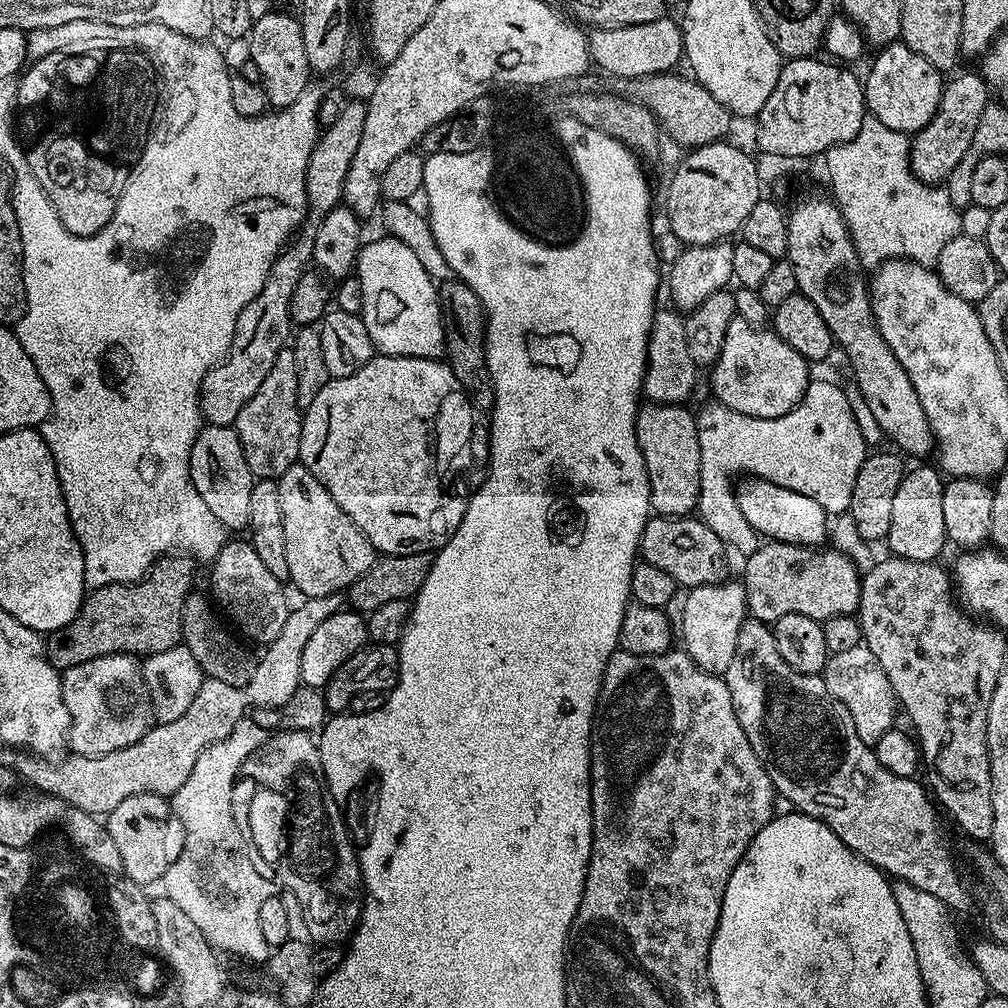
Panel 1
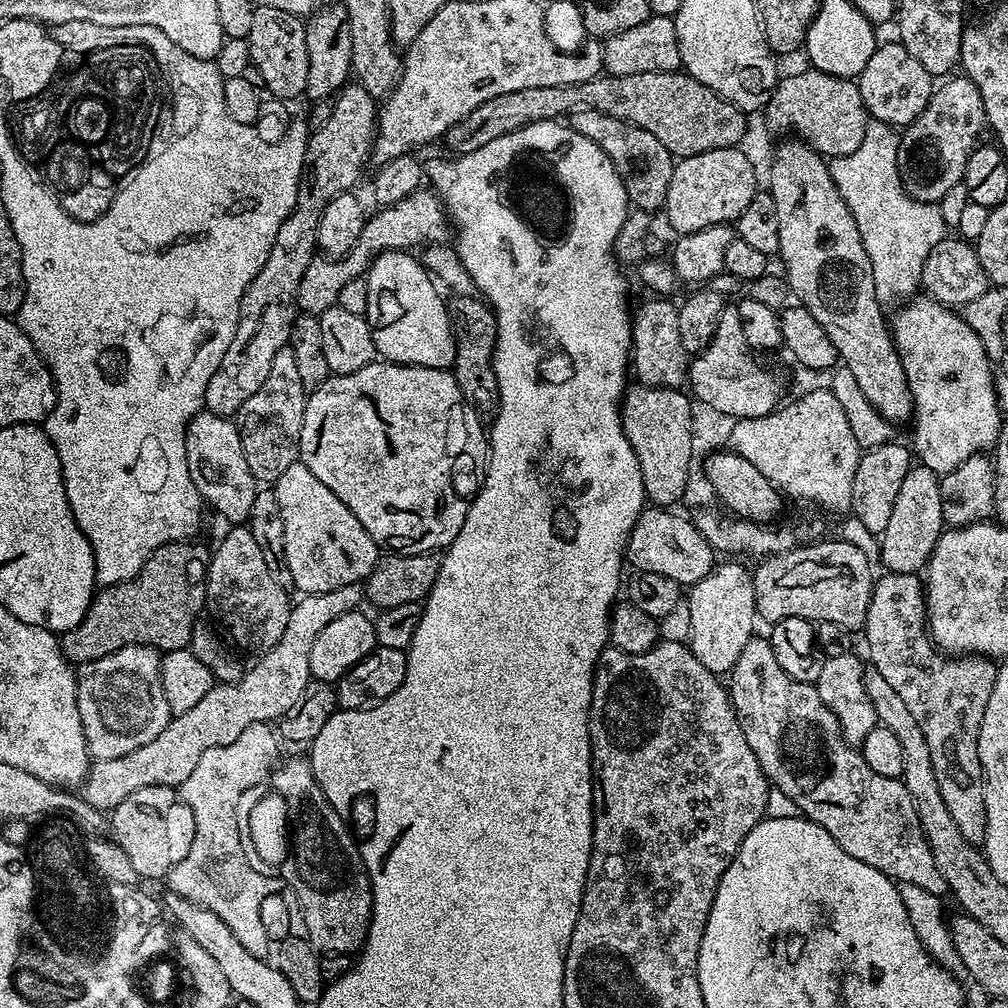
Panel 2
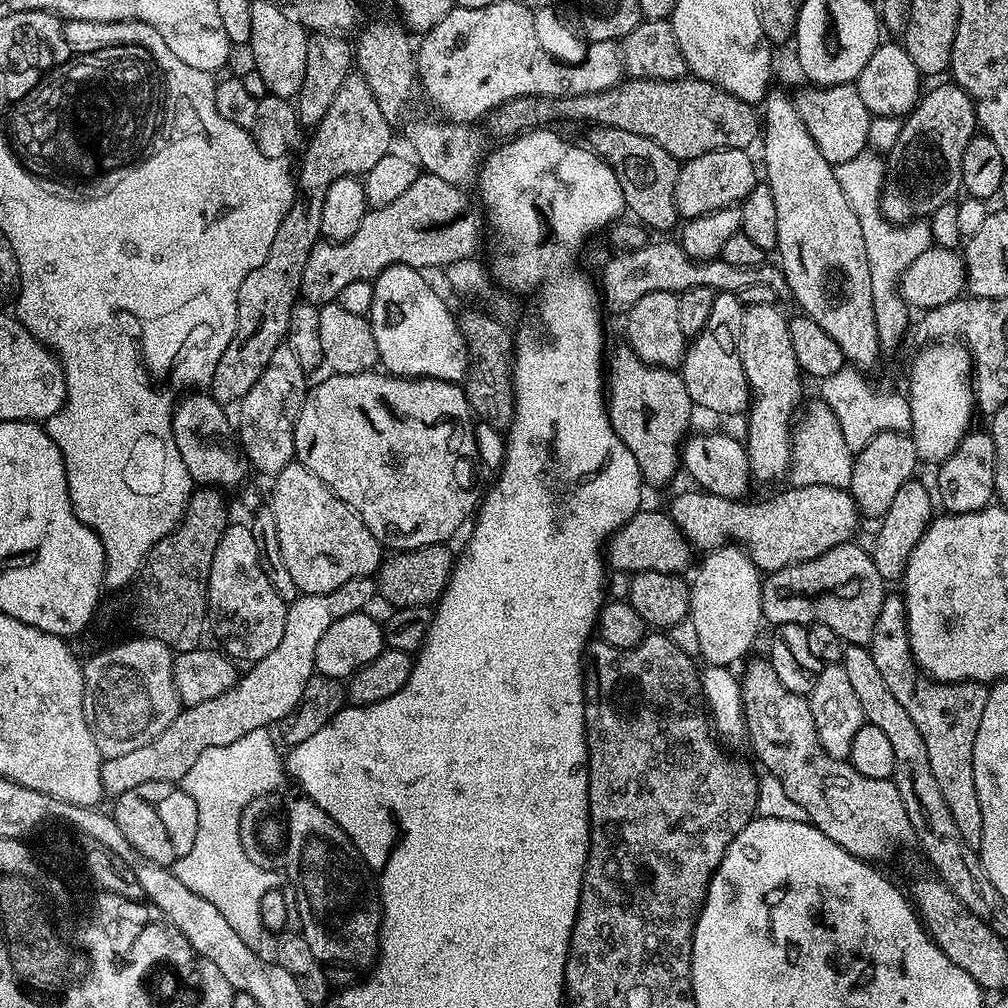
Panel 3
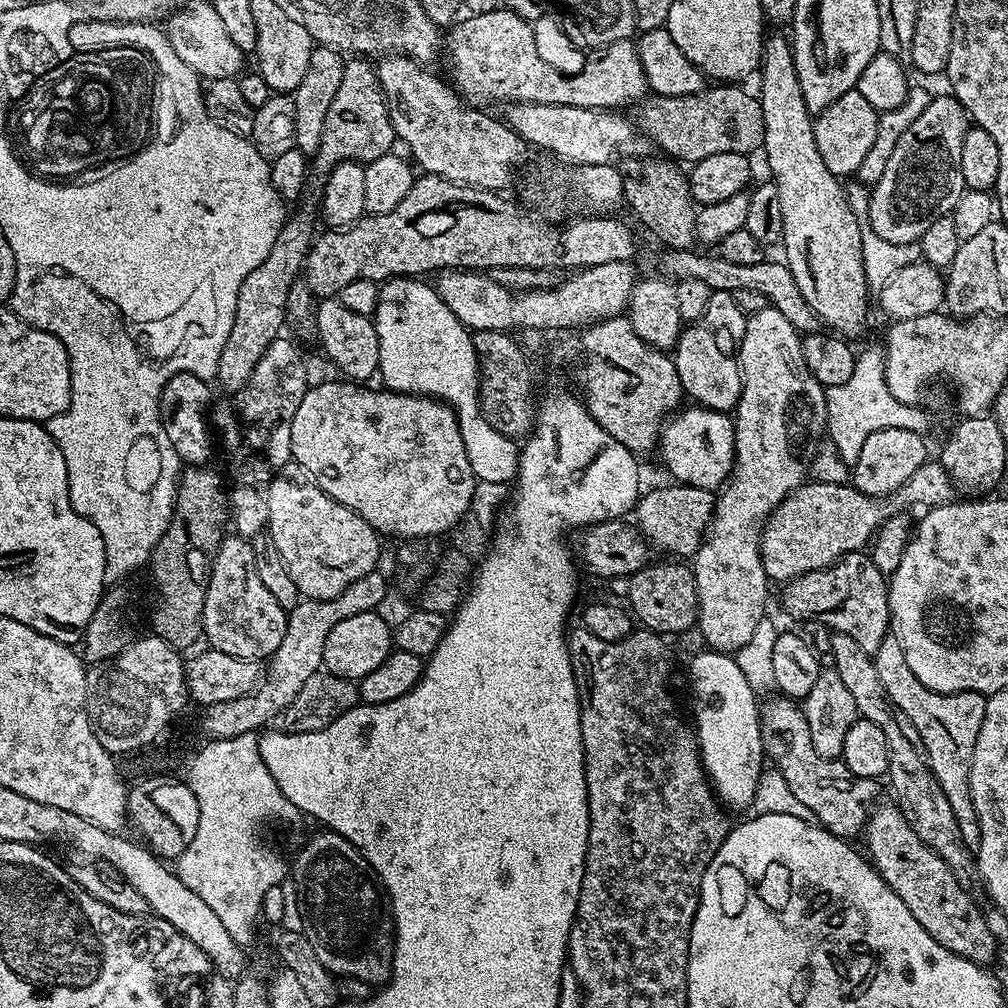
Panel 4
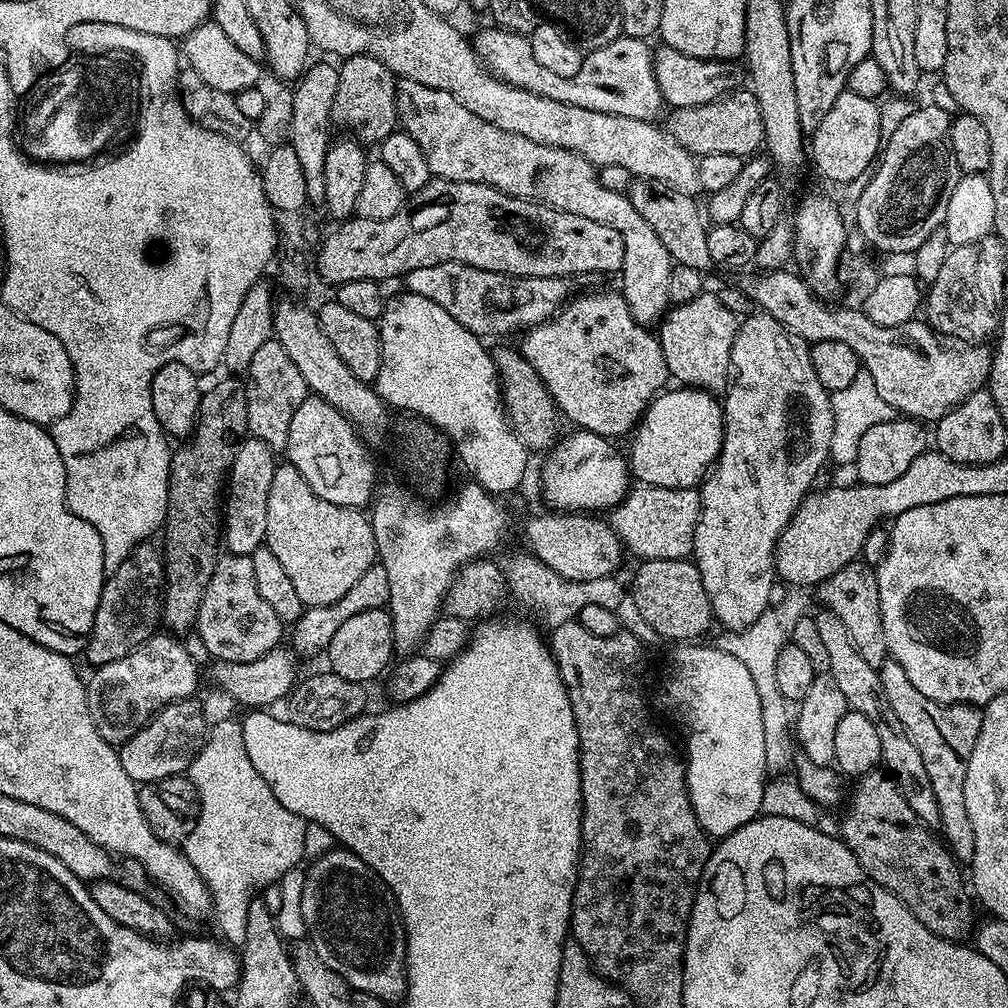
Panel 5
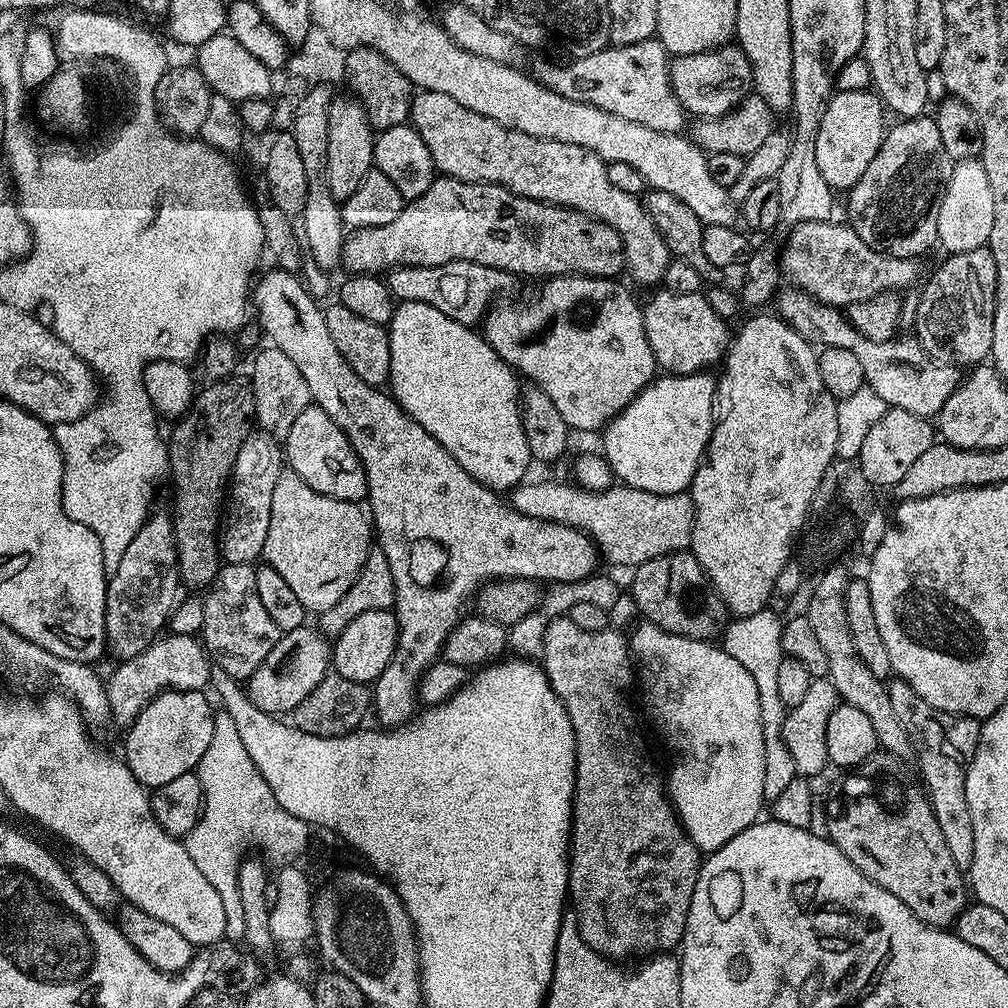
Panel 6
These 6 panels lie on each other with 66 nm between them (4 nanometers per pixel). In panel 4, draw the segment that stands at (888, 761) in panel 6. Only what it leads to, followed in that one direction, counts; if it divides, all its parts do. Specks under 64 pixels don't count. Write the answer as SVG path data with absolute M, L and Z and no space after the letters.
M877 803L872 808L862 831L862 839L864 838L868 843L866 856L872 867L884 879L886 886L890 886L890 890L894 890L894 894L898 894L898 898L906 902L906 910L910 910L910 914L918 918L922 930L926 930L926 934L930 934L930 938L934 938L938 946L946 946L946 950L975 964L991 965L991 960L995 961L998 956L998 943L996 944L996 936L992 933L987 918L980 913L979 906L972 901L975 900L973 893L967 892L958 882L958 878L954 878L950 866L946 866L946 862L942 862L942 858L938 858L938 854L930 850L930 846L926 846L926 842L918 838L918 834L914 834L914 830L910 830L910 822L906 822L899 804L882 803Z

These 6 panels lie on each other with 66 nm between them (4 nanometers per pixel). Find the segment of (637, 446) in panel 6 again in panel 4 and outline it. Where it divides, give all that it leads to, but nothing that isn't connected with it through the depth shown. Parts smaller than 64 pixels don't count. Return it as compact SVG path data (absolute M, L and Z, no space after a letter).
M699 406L681 407L665 423L658 445L658 453L668 467L671 479L678 484L698 486L715 493L728 483L736 461L736 426L726 412L715 412Z

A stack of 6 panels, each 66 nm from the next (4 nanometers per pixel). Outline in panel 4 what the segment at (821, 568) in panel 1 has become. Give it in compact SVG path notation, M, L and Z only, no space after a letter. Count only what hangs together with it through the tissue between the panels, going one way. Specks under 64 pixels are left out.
M863 551L851 552L828 568L802 574L787 581L784 588L784 608L801 621L820 620L833 633L841 632L854 638L862 650L874 654L890 634L888 619L888 582L874 566L871 555Z

